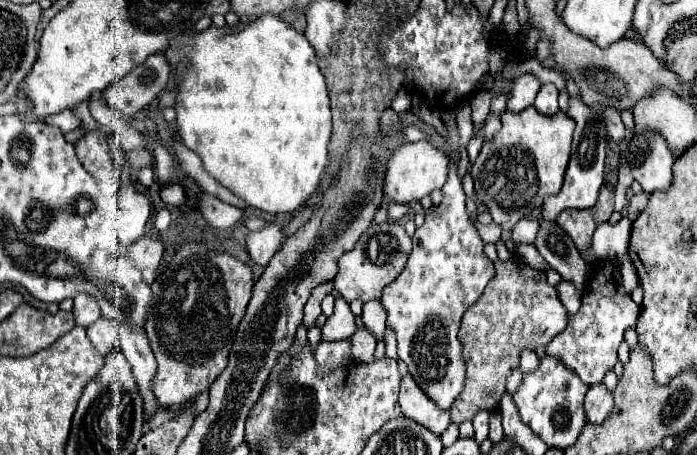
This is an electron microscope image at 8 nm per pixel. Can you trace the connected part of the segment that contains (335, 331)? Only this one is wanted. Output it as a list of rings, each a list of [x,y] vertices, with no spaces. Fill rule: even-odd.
[[[338,297],[334,305],[334,315],[326,319],[326,323],[320,327],[322,341],[342,341],[350,339],[356,333],[356,321],[348,307],[348,303]]]

